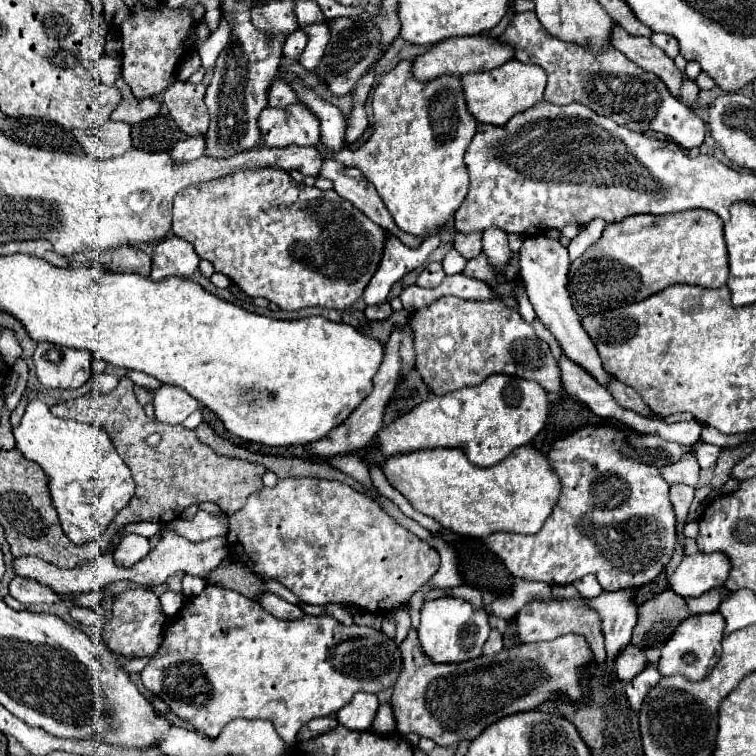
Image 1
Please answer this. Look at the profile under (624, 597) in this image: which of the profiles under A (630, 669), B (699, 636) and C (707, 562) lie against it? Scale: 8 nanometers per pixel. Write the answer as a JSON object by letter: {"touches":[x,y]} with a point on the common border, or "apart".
{"A":{"touches":[617,653]},"B":"apart","C":"apart"}

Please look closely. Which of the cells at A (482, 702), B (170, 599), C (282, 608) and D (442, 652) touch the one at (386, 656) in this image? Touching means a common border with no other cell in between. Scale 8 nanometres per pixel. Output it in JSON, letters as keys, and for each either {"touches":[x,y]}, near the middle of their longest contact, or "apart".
{"A":{"touches":[400,667]},"B":{"touches":[178,609]},"C":{"touches":[276,616]},"D":"apart"}

